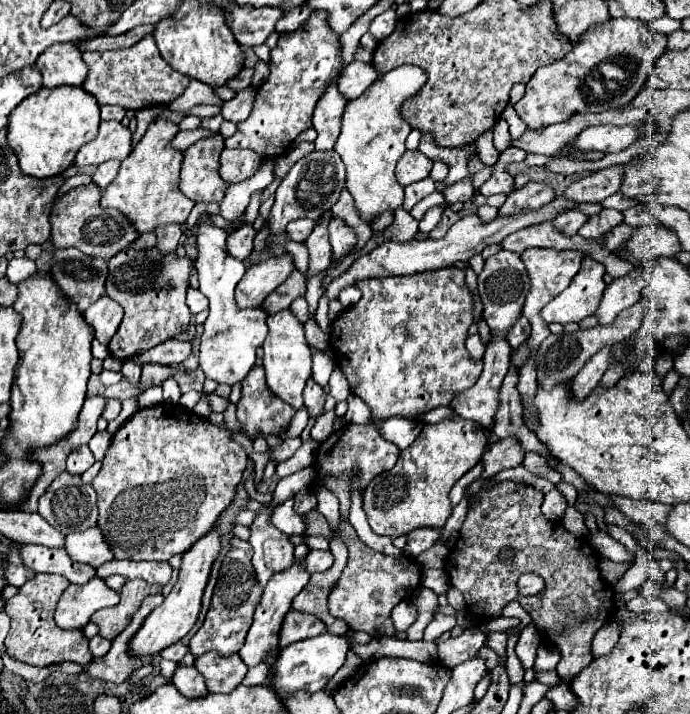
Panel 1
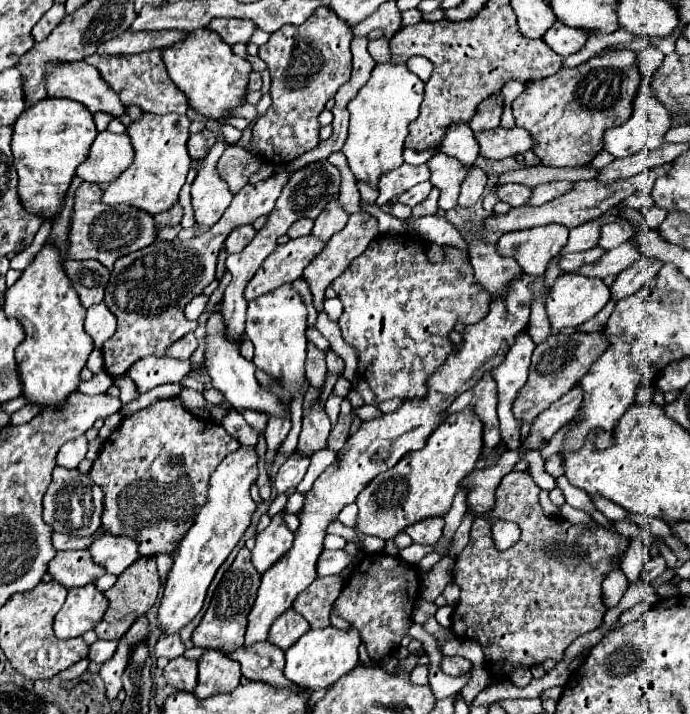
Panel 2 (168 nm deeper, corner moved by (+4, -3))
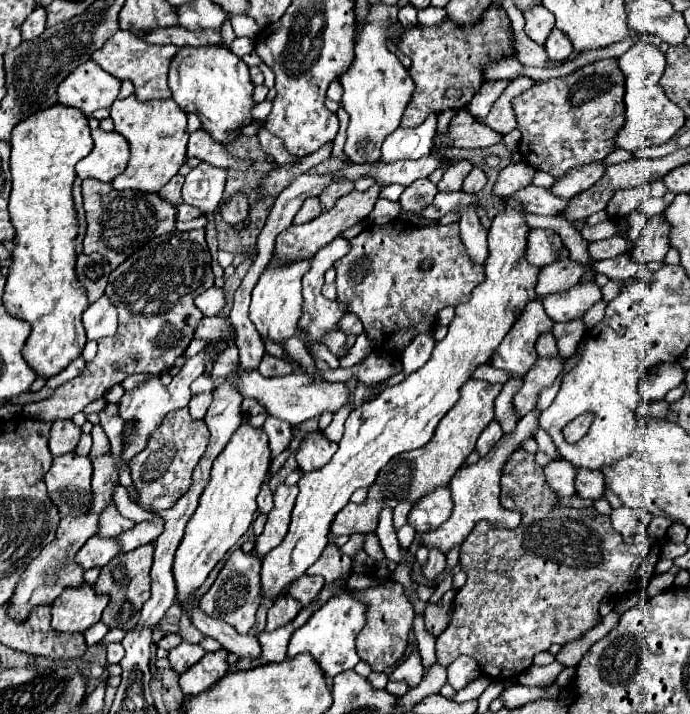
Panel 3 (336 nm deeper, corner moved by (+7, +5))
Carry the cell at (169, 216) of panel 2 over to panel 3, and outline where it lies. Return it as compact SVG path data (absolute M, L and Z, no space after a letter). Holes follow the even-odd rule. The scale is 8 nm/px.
M175 174L161 190L159 190L159 196L163 198L163 200L167 200L169 204L173 204L173 206L179 206L181 204L181 184L183 184L183 176L179 176L179 174Z

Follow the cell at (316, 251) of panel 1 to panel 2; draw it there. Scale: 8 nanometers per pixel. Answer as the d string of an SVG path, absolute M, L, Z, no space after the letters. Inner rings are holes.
M338 198L334 202L330 202L330 206L326 206L326 210L322 210L322 214L314 220L314 230L312 234L316 234L320 240L328 242L332 234L340 232L348 222L348 212L344 212L342 204L338 202Z

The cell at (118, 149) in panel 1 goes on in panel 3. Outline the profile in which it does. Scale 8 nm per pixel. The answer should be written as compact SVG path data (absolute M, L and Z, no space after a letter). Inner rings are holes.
M101 128L93 130L93 142L93 150L75 166L77 176L111 182L127 166L129 144L119 132L105 132Z

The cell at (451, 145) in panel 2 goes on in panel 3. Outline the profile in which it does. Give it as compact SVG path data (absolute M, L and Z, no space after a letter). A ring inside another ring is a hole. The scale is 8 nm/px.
M445 110L437 116L437 134L439 136L445 136L449 132L449 126L451 126L451 120L455 116L454 110Z

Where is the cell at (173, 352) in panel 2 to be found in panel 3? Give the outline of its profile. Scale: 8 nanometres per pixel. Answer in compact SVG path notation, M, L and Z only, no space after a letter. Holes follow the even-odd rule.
M213 316L213 318L203 318L199 322L193 338L211 340L211 338L223 338L223 334L227 334L227 338L233 338L233 326L231 326L229 318Z

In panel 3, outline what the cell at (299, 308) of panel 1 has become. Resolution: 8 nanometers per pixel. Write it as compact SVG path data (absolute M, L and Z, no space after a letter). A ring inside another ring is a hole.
M329 330L321 338L323 338L321 342L331 350L331 354L339 356L339 352L343 350L343 344L345 344L345 334L339 332L339 330Z

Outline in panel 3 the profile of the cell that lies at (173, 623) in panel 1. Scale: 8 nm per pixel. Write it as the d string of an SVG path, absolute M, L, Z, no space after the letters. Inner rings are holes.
M241 424L231 436L227 446L215 458L209 484L205 486L199 506L191 516L185 536L175 552L173 578L177 584L177 604L183 604L209 576L215 564L225 556L225 552L247 532L257 512L259 486L269 468L269 446L267 434L261 428L251 428Z

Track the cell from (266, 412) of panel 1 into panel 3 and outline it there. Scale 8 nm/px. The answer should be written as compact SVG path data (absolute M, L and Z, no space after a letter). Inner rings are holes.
M265 354L263 356L263 360L261 360L261 364L259 364L259 368L257 368L263 376L285 376L285 374L291 374L293 372L293 368L291 368L291 364L287 364L285 360L279 360L279 358L273 358L273 356L269 356L269 354Z

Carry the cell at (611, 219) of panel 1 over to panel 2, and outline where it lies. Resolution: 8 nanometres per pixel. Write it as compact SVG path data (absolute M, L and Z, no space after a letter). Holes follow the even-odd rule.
M620 220L620 222L610 222L602 228L600 234L600 242L598 246L602 246L604 250L610 250L626 240L630 240L634 236L634 226L628 220Z

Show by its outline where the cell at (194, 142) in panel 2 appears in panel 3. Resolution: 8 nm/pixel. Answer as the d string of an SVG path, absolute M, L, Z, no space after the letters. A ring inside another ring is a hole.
M203 128L201 130L195 130L191 132L189 136L189 144L187 144L187 156L195 156L207 164L213 164L217 168L241 168L241 170L247 170L249 168L249 162L245 160L235 160L231 156L227 156L223 150L221 150L221 144L217 144L209 132L205 132Z

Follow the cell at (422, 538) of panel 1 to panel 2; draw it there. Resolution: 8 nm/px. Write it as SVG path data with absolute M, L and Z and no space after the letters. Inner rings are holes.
M436 516L408 526L406 532L412 536L416 544L436 544L438 538L442 536L442 528L444 528L444 518Z

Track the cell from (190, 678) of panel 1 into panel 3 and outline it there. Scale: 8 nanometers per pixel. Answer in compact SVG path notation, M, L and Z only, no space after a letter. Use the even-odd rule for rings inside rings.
M181 642L177 648L169 650L169 662L171 662L171 668L177 672L177 674L183 674L187 672L193 664L197 664L201 658L203 658L205 650L201 650L197 644L189 644L189 642Z

